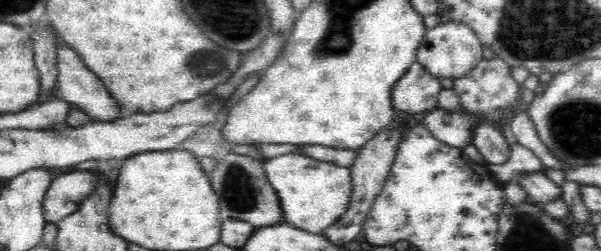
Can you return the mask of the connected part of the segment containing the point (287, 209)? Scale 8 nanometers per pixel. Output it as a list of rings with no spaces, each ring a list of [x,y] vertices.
[[[288,153],[262,161],[269,184],[278,195],[283,221],[321,234],[339,216],[345,213],[353,193],[350,168],[333,165],[299,153]]]

